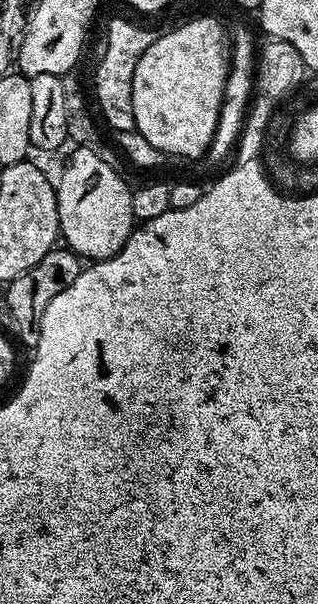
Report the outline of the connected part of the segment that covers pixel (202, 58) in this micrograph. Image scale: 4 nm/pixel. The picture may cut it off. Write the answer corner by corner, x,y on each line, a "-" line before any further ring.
190,19
167,35
159,34
140,65
132,81
132,109
136,130
163,156
179,155
182,159
202,159
217,132
228,70
228,31
214,19

